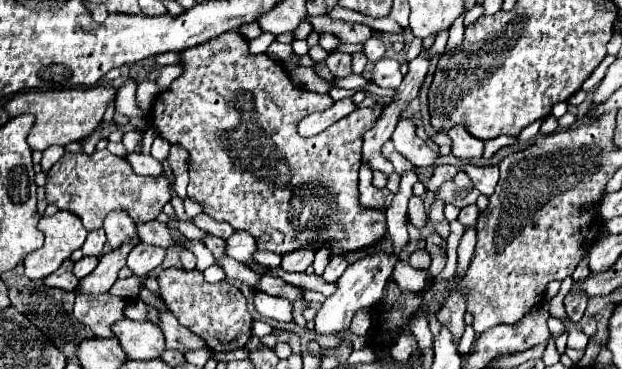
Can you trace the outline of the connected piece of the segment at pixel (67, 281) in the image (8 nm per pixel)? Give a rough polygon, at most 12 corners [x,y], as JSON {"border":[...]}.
{"border":[[63,261],[43,283],[73,291],[79,279],[73,275],[73,261]]}

